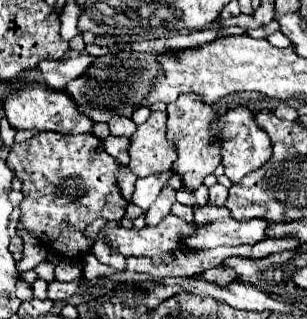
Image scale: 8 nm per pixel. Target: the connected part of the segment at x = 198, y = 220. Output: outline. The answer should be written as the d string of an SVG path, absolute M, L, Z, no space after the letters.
M205 205L205 207L195 207L195 225L201 225L201 223L209 223L209 221L215 221L215 219L221 219L227 217L227 207L215 207L215 205Z

